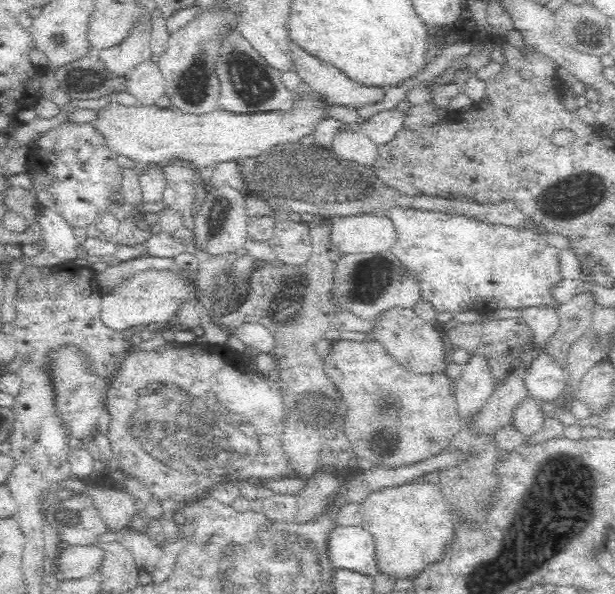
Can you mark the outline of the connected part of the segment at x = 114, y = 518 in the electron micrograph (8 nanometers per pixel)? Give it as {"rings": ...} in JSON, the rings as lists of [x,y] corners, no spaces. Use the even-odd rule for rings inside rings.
{"rings":[[[73,476],[68,479],[66,486],[78,492],[78,495],[86,495],[92,501],[100,521],[106,525],[106,538],[113,538],[128,528],[132,518],[137,515],[138,510],[134,508],[136,498],[126,493],[126,490],[99,489],[82,484],[78,477]]]}

